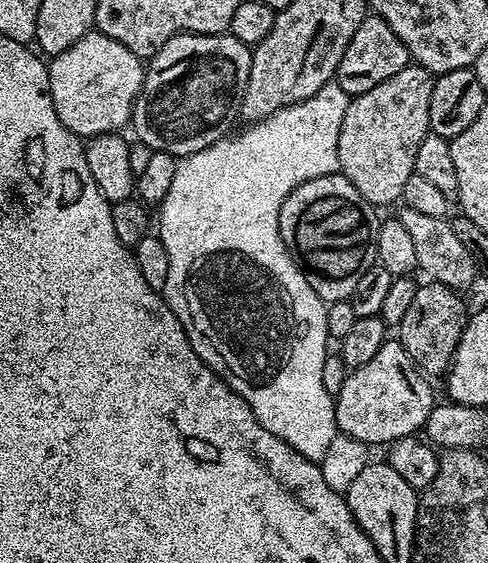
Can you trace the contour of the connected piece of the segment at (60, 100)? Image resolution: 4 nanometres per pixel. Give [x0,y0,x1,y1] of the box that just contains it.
[47,29,144,137]

